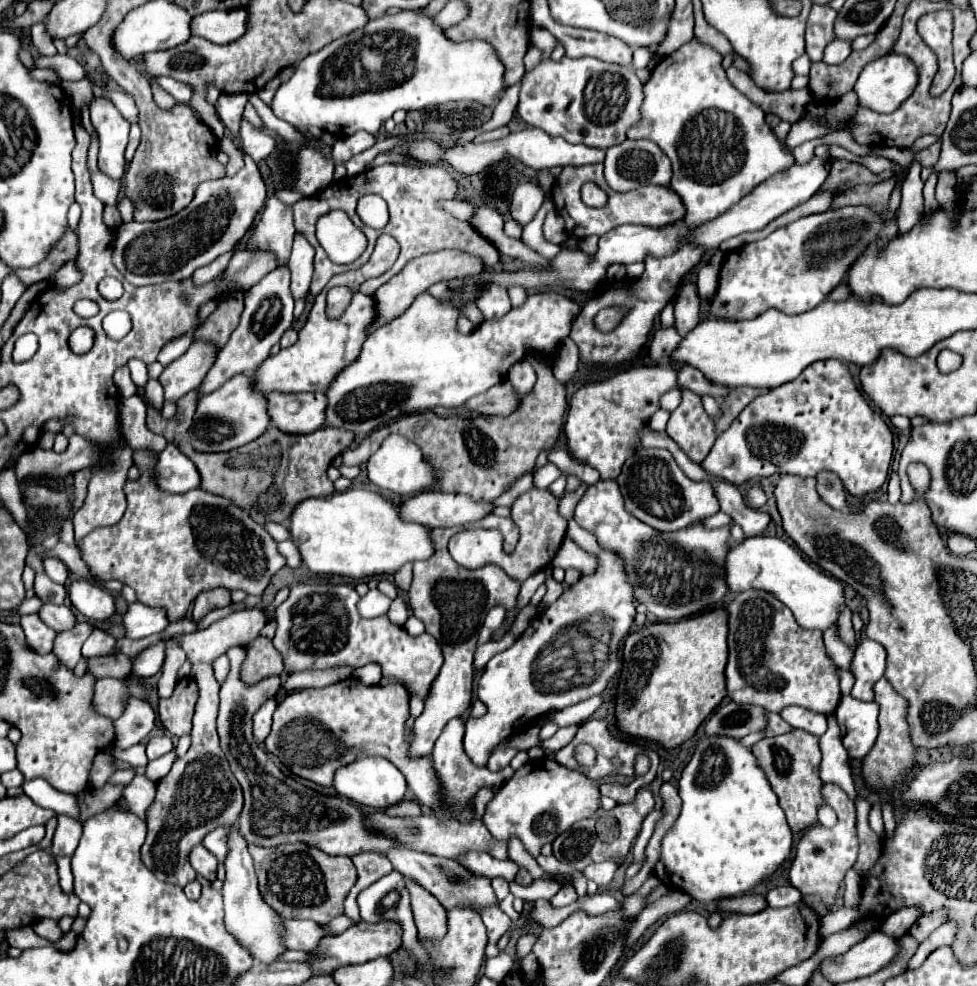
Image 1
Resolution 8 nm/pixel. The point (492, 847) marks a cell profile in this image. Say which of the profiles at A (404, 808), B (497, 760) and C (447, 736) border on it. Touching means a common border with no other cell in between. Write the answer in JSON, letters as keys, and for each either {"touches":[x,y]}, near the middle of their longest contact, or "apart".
{"A":{"touches":[401,816]},"B":"apart","C":{"touches":[481,788]}}

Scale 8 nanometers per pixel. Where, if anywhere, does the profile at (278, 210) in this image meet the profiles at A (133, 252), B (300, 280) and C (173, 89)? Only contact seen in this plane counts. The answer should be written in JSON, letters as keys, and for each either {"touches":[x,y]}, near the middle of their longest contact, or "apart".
{"A":{"touches":[263,208]},"B":{"touches":[291,246]},"C":"apart"}

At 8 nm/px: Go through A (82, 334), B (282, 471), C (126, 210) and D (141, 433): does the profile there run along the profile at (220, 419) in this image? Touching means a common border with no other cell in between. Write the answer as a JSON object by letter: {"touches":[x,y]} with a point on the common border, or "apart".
{"A":"apart","B":{"touches":[215,451]},"C":"apart","D":"apart"}

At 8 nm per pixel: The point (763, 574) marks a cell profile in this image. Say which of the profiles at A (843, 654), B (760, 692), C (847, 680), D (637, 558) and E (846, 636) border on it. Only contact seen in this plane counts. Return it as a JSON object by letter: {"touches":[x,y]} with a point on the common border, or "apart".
{"A":{"touches":[829,628]},"B":{"touches":[785,605]},"C":"apart","D":{"touches":[726,567]},"E":{"touches":[840,615]}}

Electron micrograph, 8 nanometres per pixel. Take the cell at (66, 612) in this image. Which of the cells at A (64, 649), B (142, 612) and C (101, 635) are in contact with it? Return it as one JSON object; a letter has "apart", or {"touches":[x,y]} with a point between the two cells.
{"A":{"touches":[70,629]},"B":"apart","C":"apart"}

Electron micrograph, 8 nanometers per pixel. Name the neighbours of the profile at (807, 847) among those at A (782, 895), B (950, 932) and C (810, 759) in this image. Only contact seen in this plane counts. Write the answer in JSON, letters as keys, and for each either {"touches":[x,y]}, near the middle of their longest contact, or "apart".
{"A":{"touches":[797,889]},"B":"apart","C":{"touches":[823,794]}}

